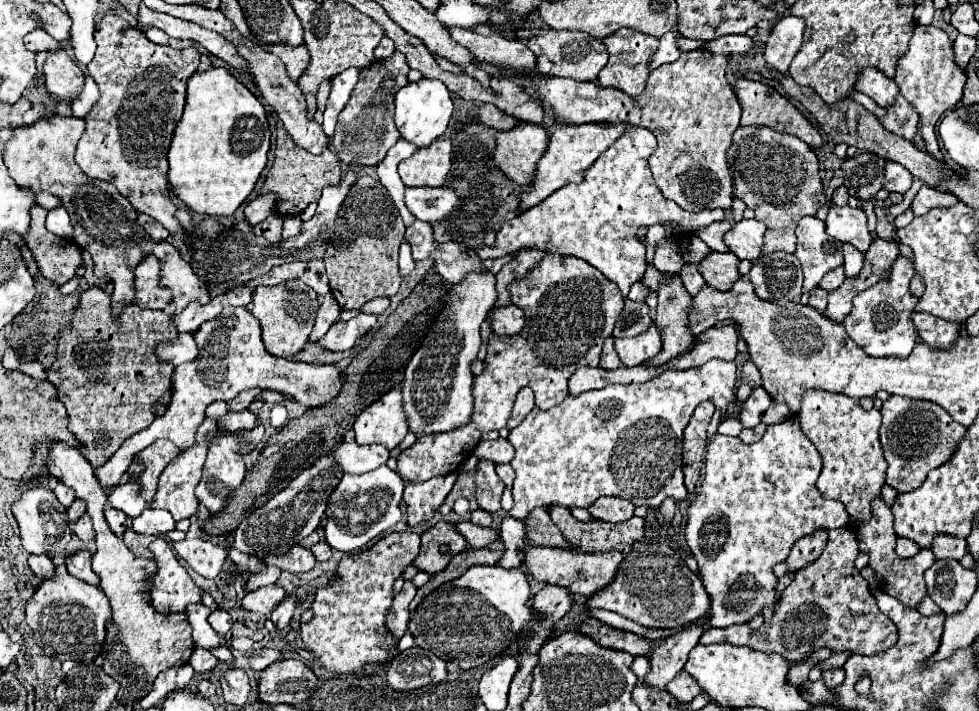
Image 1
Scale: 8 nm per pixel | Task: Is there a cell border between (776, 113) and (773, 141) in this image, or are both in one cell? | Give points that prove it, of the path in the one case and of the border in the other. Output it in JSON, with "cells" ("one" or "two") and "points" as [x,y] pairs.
{"cells":"two","points":[[741,125],[743,127],[769,126],[778,132],[799,136],[800,140],[803,140],[808,146],[816,150]]}

